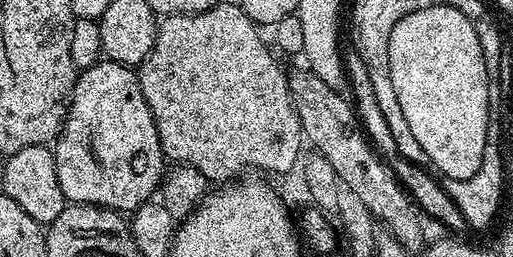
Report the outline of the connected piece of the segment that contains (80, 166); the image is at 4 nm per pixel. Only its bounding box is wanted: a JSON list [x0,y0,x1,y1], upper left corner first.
[52,58,162,214]

